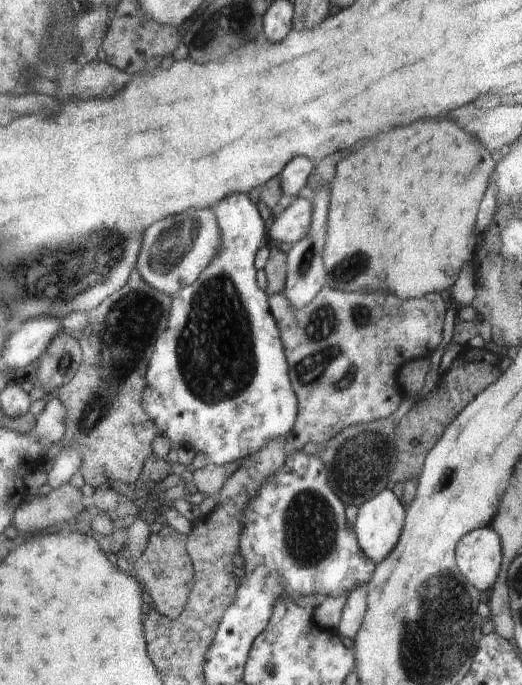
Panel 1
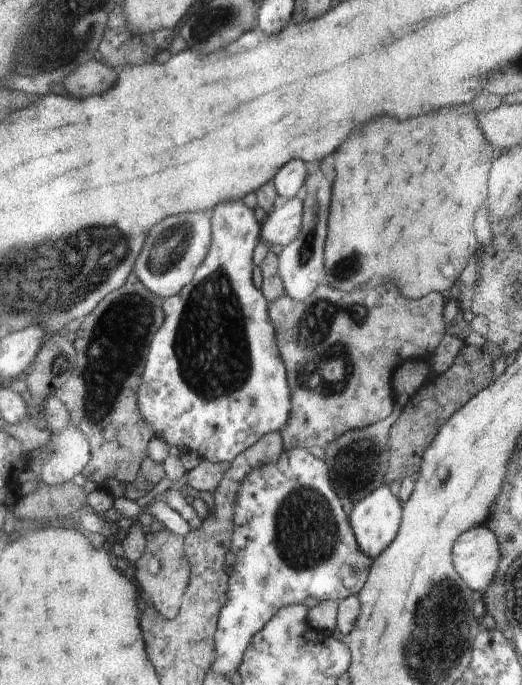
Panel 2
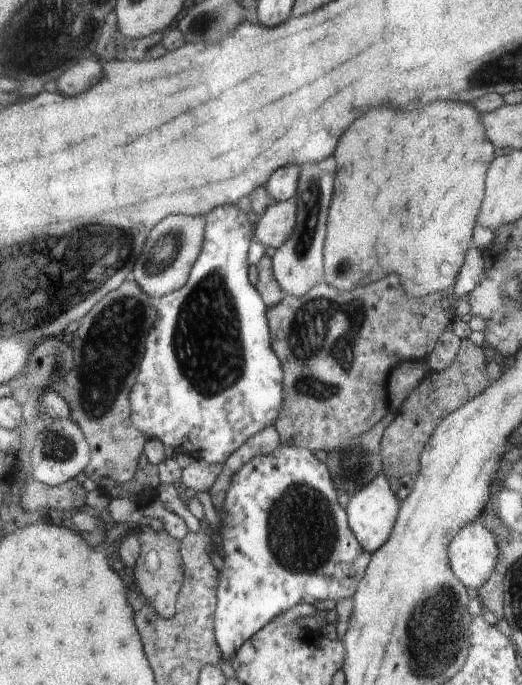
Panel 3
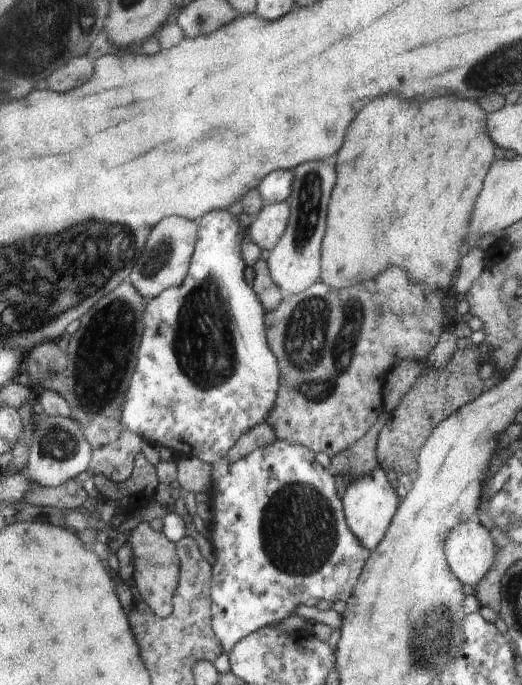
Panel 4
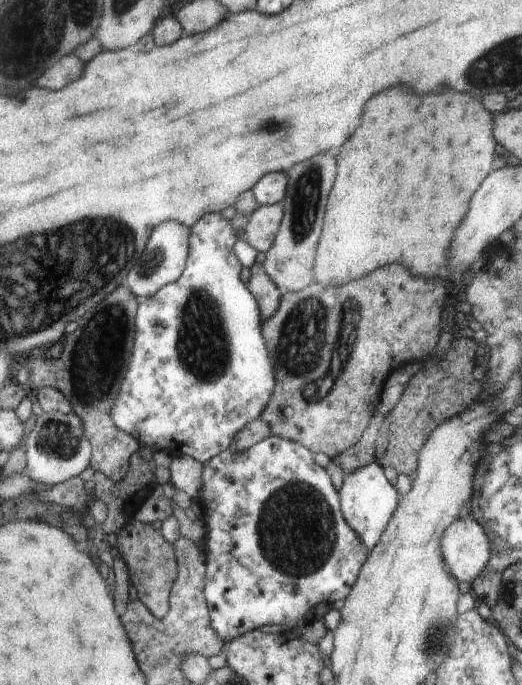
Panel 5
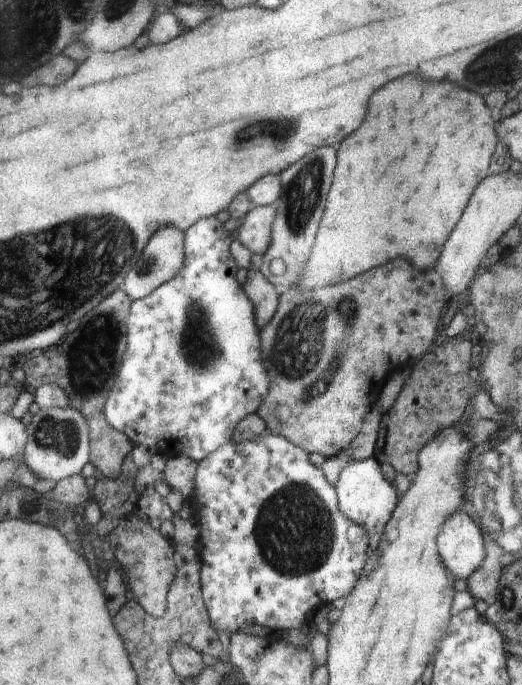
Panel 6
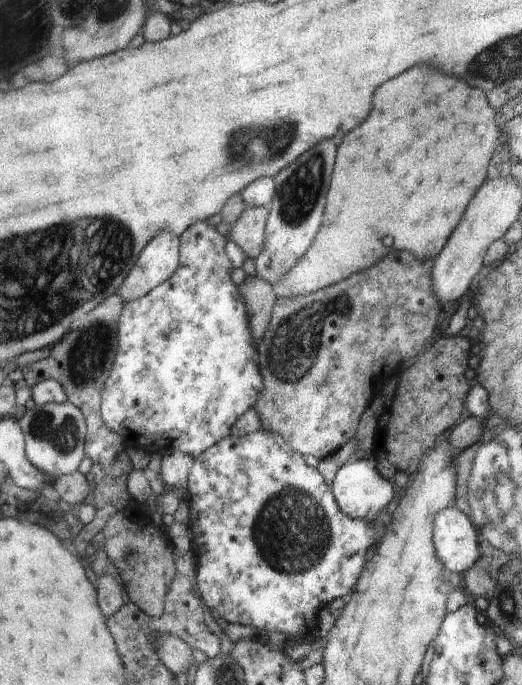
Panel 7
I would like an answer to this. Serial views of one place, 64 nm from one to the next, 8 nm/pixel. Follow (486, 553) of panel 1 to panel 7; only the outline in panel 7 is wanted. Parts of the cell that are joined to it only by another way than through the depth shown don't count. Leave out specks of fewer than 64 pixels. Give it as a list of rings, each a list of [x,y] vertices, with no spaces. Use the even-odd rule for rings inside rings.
[[[451,505],[436,514],[434,542],[439,560],[444,562],[449,573],[462,576],[480,558],[476,530],[458,507]]]

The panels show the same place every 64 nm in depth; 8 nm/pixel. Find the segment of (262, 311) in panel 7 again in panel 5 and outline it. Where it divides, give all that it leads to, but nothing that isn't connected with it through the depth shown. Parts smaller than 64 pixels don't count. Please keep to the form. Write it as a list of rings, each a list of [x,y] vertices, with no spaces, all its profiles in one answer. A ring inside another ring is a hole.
[[[257,261],[251,267],[248,290],[258,300],[259,309],[263,311],[265,320],[278,310],[281,299],[280,291],[264,270],[263,264]]]

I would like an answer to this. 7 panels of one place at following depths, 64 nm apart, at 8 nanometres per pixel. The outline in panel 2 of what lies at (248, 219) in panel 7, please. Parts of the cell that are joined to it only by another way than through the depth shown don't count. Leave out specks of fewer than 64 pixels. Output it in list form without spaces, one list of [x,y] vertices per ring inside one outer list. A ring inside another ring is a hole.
[[[298,197],[291,198],[284,206],[275,207],[263,224],[264,243],[285,247],[299,236],[303,228],[306,204]]]

